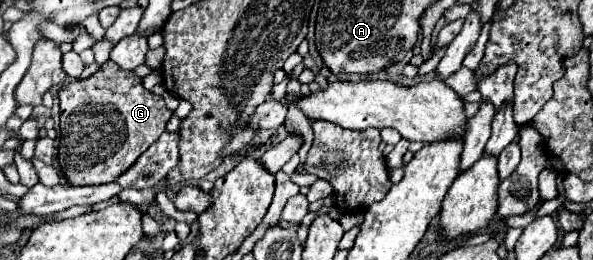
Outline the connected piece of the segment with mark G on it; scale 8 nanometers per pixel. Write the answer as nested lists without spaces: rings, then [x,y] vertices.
[[[107,61],[89,79],[67,83],[59,89],[61,101],[61,131],[59,131],[59,163],[71,185],[101,185],[115,181],[135,159],[149,149],[165,131],[173,111],[163,103],[161,95],[155,95],[143,87],[141,77],[133,71],[125,71],[119,65]]]

